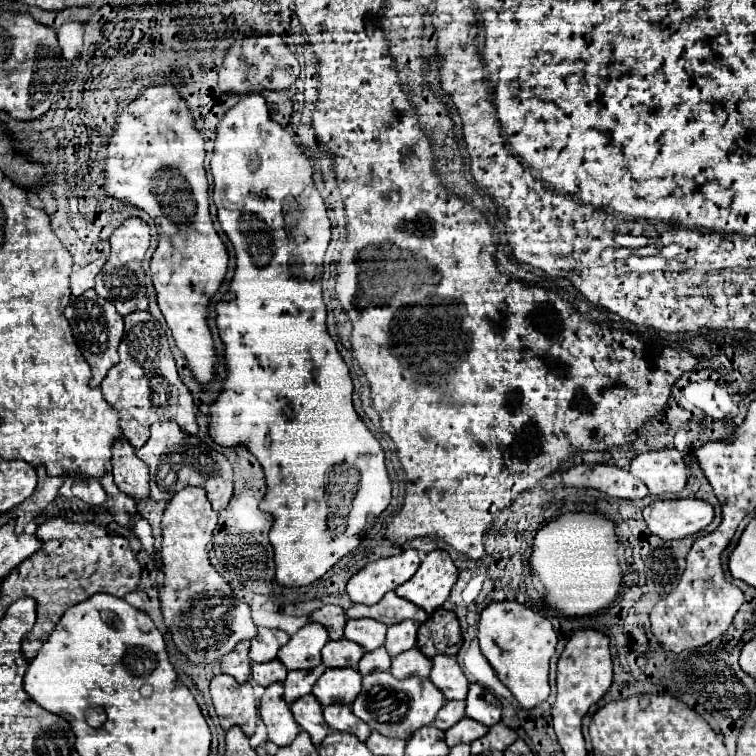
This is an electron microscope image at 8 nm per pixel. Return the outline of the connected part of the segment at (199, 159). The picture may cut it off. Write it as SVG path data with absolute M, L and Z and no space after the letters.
M152 84L144 92L140 92L126 110L116 116L116 124L112 128L108 140L108 154L104 164L104 194L116 198L124 204L146 210L150 218L156 218L158 226L158 248L150 262L152 284L158 296L158 306L164 314L168 328L184 352L194 378L202 384L214 378L214 346L212 336L206 324L208 302L214 292L220 288L226 270L228 270L228 252L222 244L220 236L214 230L210 220L210 202L208 202L208 180L204 170L204 140L200 132L194 128L194 116L188 108L186 100L174 90L172 84Z

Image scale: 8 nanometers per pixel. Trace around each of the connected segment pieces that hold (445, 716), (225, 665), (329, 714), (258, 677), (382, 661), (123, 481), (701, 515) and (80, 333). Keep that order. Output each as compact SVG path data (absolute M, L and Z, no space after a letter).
M446 702L442 706L442 710L438 712L438 716L434 720L434 726L440 728L440 730L448 730L450 726L454 726L456 722L460 722L466 716L464 708L466 708L464 702Z
M240 642L236 646L236 650L226 654L222 658L222 662L220 662L222 664L222 672L234 676L238 684L248 682L248 678L250 678L250 658L248 658L248 652L250 652L250 642Z
M332 704L324 708L324 720L332 730L338 732L350 732L354 736L358 736L358 740L366 740L370 736L370 728L366 724L362 724L362 720L358 720L354 716L354 712L350 712L350 706L346 704Z
M270 660L264 664L254 664L252 666L252 678L260 684L260 686L268 686L272 682L282 682L286 680L286 666L280 660Z
M376 648L372 652L366 652L358 664L358 672L362 676L374 672L374 670L388 670L390 668L390 656L386 648Z
M118 440L118 444L114 444L112 474L116 486L136 502L150 496L148 468L140 458L136 458L134 448L130 446L128 440Z
M694 498L656 500L644 508L648 530L664 540L686 538L706 528L714 518L712 504Z
M86 290L82 296L72 298L72 302L66 308L66 320L70 322L70 328L74 332L74 340L76 340L78 348L82 350L82 356L86 358L86 362L92 368L90 386L98 388L100 382L104 380L104 376L108 374L108 370L114 364L118 364L118 352L116 350L118 350L118 344L120 344L122 334L124 334L122 316L116 312L114 304L100 298L94 290Z

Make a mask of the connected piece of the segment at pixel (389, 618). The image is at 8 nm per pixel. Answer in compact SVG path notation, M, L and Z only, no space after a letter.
M388 592L378 604L372 604L372 606L366 606L366 604L352 604L348 610L346 610L346 616L348 618L372 618L372 620L378 620L382 624L398 624L402 620L416 620L416 622L424 622L428 618L428 614L404 600L404 598L398 598L396 592Z

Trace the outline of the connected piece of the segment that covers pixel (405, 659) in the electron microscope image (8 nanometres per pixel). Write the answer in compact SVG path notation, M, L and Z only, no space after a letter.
M412 648L410 652L398 654L396 658L392 658L392 676L394 678L408 678L408 676L428 676L432 668L432 660L422 656L422 652L418 652L418 648Z

